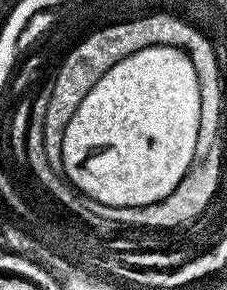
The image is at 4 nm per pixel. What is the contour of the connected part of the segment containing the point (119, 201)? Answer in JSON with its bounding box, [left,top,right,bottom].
[62,44,204,208]

